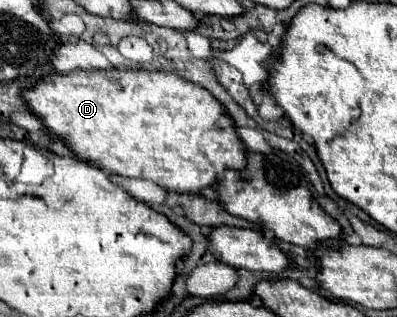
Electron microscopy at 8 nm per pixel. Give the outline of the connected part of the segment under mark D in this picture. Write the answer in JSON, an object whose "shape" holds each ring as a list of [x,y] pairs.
{"shape":[[[104,69],[104,71],[72,71],[68,75],[62,73],[52,73],[46,75],[42,79],[38,79],[38,83],[34,87],[24,89],[22,93],[28,109],[42,121],[44,131],[54,139],[54,141],[62,141],[78,159],[96,165],[108,173],[116,173],[122,177],[130,177],[130,179],[150,179],[156,185],[160,185],[166,191],[176,191],[176,193],[196,193],[204,187],[212,187],[216,179],[222,179],[226,169],[244,169],[246,165],[246,149],[242,145],[242,141],[236,137],[234,133],[234,123],[226,117],[224,107],[200,85],[184,81],[182,77],[176,77],[174,73],[164,73],[164,71],[132,71],[132,69]]]}

